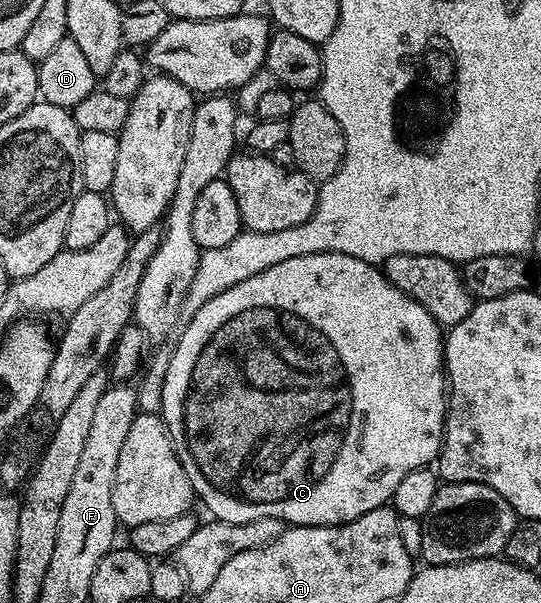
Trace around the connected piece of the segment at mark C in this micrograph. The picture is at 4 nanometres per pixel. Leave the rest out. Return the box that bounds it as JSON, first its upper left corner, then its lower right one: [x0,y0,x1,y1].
[159,253,446,525]

